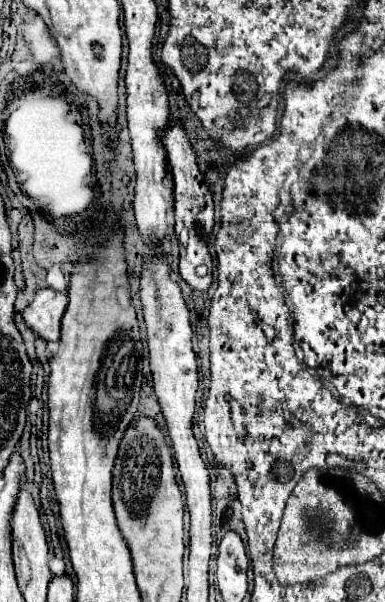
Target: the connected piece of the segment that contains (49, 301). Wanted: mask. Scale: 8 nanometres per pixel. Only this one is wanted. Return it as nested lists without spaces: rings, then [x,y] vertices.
[[[42,288],[36,292],[34,300],[22,312],[24,322],[32,332],[36,332],[46,342],[58,342],[60,322],[66,310],[66,292],[54,292],[52,288]]]

